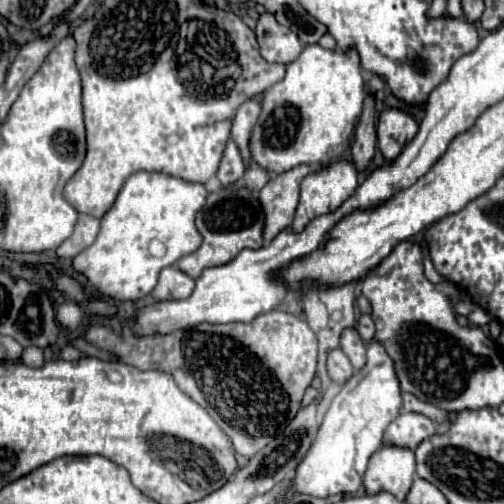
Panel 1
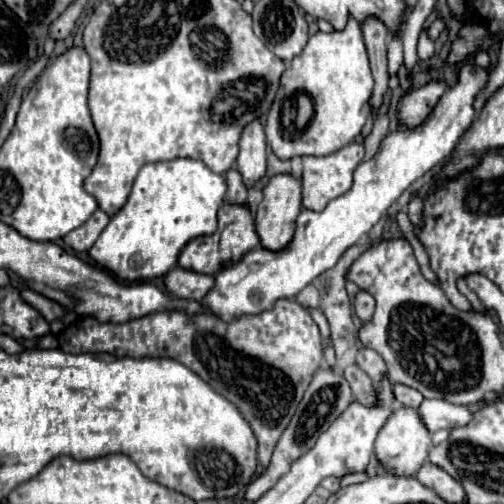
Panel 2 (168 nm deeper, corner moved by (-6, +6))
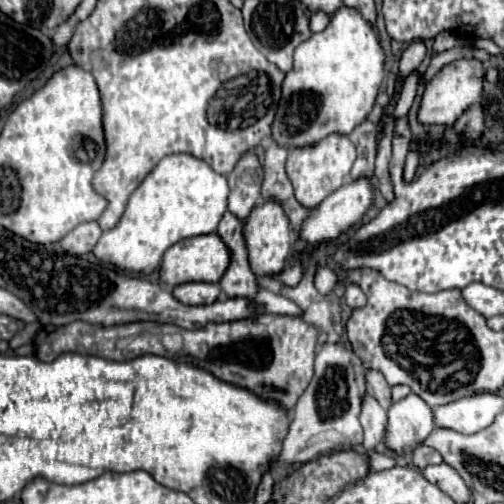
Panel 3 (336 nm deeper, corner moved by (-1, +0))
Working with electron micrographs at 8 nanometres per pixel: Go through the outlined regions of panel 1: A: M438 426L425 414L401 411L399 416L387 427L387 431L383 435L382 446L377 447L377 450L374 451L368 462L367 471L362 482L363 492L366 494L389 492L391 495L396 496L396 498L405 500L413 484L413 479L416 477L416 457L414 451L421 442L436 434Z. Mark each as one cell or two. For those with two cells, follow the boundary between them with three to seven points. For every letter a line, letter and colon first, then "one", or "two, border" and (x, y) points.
A: two, border (382, 444), (391, 442), (396, 445), (408, 446), (414, 450)

